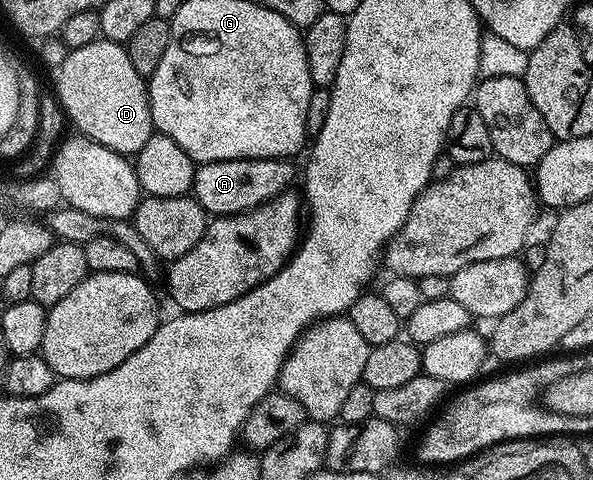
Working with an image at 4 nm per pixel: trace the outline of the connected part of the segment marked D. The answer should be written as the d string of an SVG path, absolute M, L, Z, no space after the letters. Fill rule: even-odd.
M97 39L89 46L72 48L54 73L54 95L63 106L66 119L76 124L78 131L88 136L93 142L113 150L128 158L134 157L149 142L153 134L151 123L151 99L147 97L148 81L137 70L133 70L133 62L129 62L126 47L114 44L112 40Z

